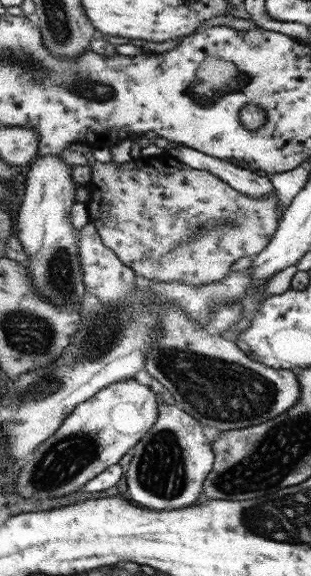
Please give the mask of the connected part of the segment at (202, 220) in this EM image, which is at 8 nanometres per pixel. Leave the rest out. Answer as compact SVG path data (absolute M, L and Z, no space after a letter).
M168 153L157 157L139 156L124 164L102 163L91 158L89 165L92 167L91 200L86 206L91 222L99 230L104 245L145 279L176 281L195 287L221 281L230 274L235 261L243 257L253 259L267 248L284 212L280 210L276 192L260 198L241 194L221 178L193 169Z

